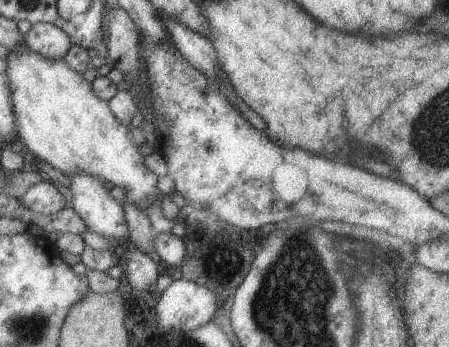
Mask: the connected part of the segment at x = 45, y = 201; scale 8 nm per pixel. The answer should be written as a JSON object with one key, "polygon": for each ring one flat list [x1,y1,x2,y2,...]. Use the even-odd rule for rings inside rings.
{"polygon":[[40,181,29,187,19,198,32,213,54,214,64,208,64,197,51,182]]}

